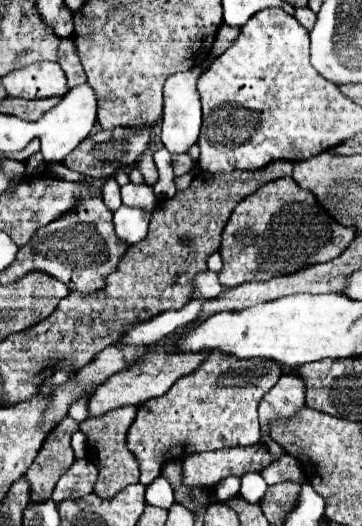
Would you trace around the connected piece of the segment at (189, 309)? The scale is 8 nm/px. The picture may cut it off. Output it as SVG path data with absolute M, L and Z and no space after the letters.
M193 299L191 303L187 303L181 309L171 309L171 311L163 311L143 323L131 325L123 339L119 341L121 345L145 345L149 347L151 343L161 341L163 337L169 337L175 333L175 329L185 327L189 323L193 323L199 315L199 309L211 299Z

